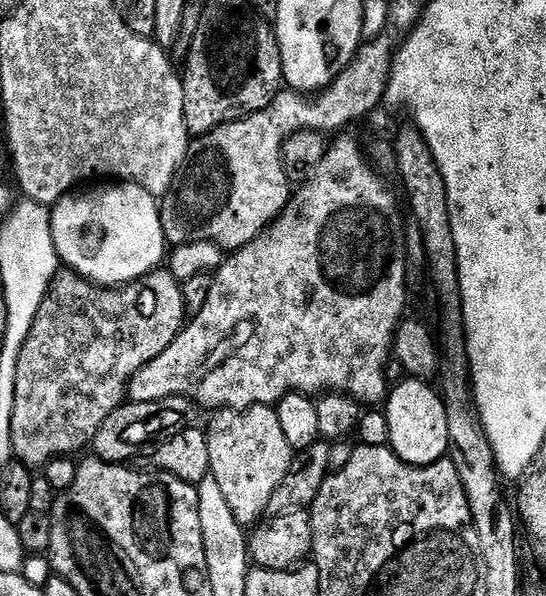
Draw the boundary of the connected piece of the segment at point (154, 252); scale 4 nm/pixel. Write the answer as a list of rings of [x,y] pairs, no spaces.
[[[108,184],[111,184],[108,188],[95,188],[92,192],[79,190],[68,194],[50,209],[53,246],[59,260],[76,276],[82,276],[101,288],[124,286],[140,280],[142,276],[156,271],[169,252],[161,226],[160,201],[136,184]]]

